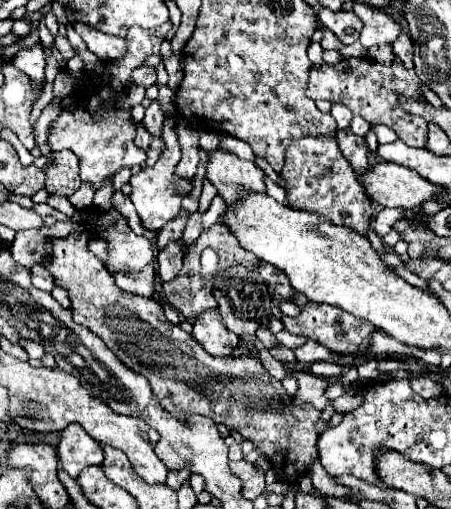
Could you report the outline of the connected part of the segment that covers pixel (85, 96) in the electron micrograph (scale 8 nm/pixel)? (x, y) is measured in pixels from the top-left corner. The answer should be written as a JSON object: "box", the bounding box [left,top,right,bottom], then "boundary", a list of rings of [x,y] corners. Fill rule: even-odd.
{"box":[49,22,173,190],"boundary":[[[165,22],[163,26],[157,26],[153,30],[143,30],[133,26],[125,36],[125,44],[127,44],[125,56],[117,60],[107,60],[107,62],[99,60],[103,66],[101,76],[93,76],[87,70],[79,74],[81,92],[75,96],[75,110],[73,112],[61,110],[59,120],[53,124],[50,131],[49,144],[53,146],[53,150],[67,148],[77,154],[77,158],[81,160],[83,184],[91,184],[95,190],[99,190],[101,186],[109,184],[111,182],[109,178],[113,178],[121,168],[137,170],[141,164],[145,164],[145,152],[137,150],[137,146],[133,144],[139,122],[131,118],[131,108],[117,108],[117,104],[119,104],[119,98],[131,88],[129,76],[133,68],[139,68],[147,56],[159,54],[159,48],[163,40],[167,40],[167,34],[171,28],[173,28],[171,22]],[[105,84],[107,88],[101,88]]]}

